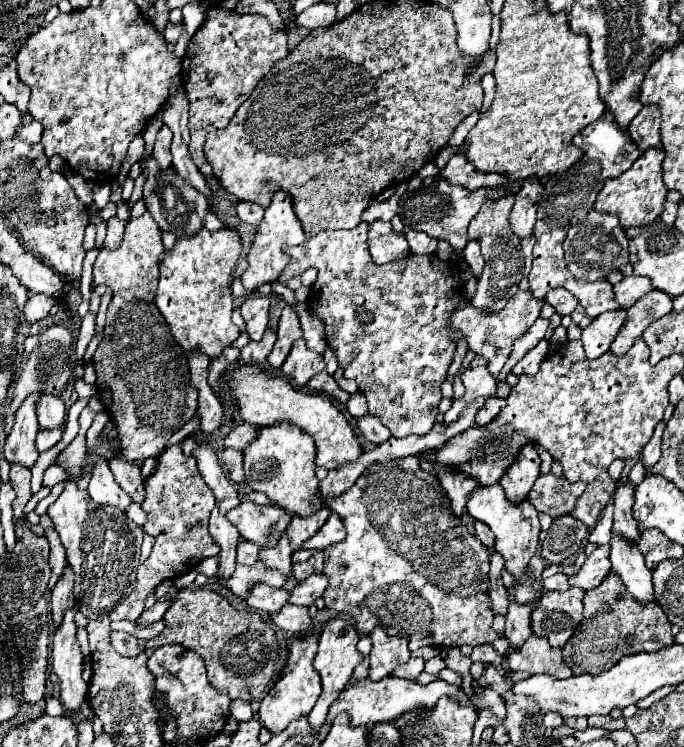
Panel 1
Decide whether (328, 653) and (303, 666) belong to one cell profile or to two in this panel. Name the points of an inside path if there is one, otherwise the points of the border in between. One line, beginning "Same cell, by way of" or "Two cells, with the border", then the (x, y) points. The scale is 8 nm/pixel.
Two cells, with the border (308, 715), (313, 710), (322, 693), (322, 679), (314, 668), (314, 660), (317, 656), (320, 641), (320, 631)

